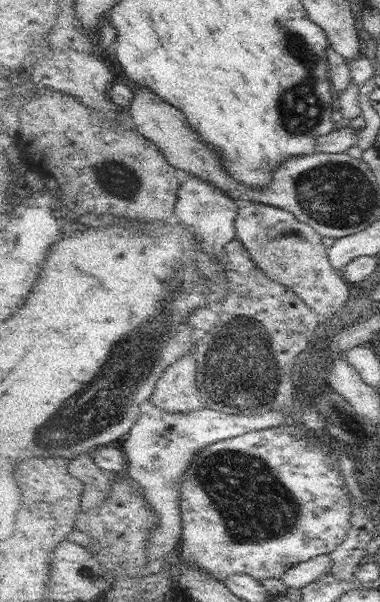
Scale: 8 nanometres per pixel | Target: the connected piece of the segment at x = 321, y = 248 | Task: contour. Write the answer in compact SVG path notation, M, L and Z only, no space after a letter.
M259 201L241 203L240 213L236 222L238 238L241 239L255 262L273 279L293 288L302 296L324 320L342 318L346 311L346 304L352 298L351 288L347 286L347 279L340 270L335 268L329 254L329 248L323 244L323 235L311 224L303 222L293 212Z

